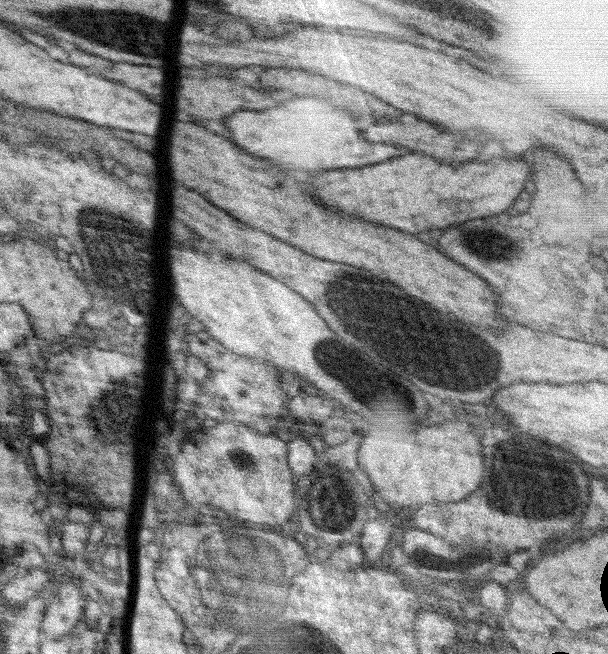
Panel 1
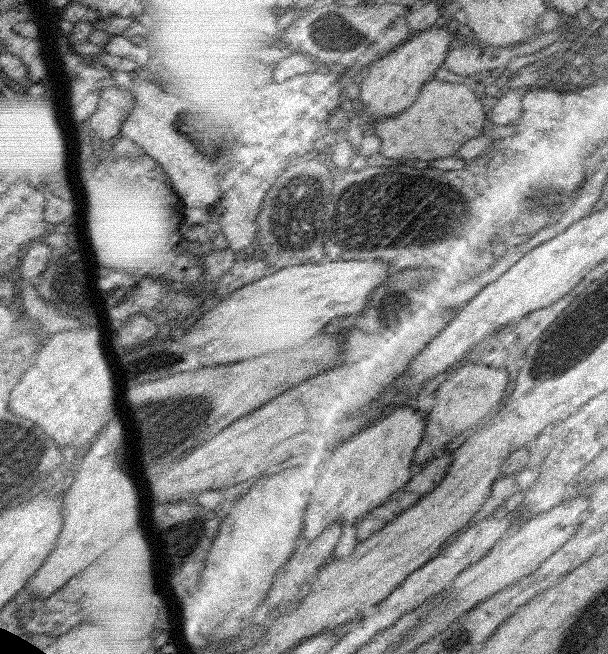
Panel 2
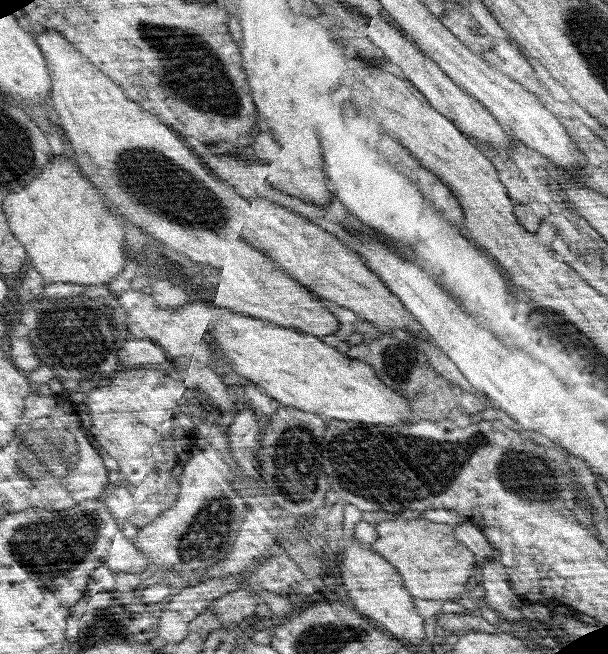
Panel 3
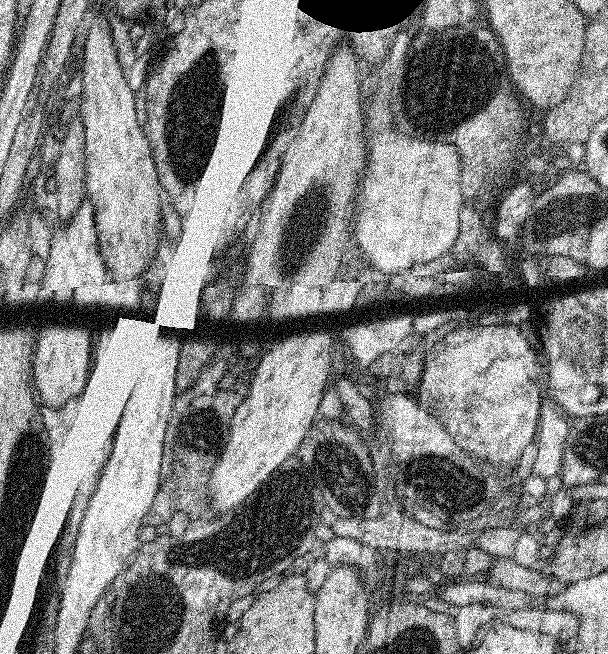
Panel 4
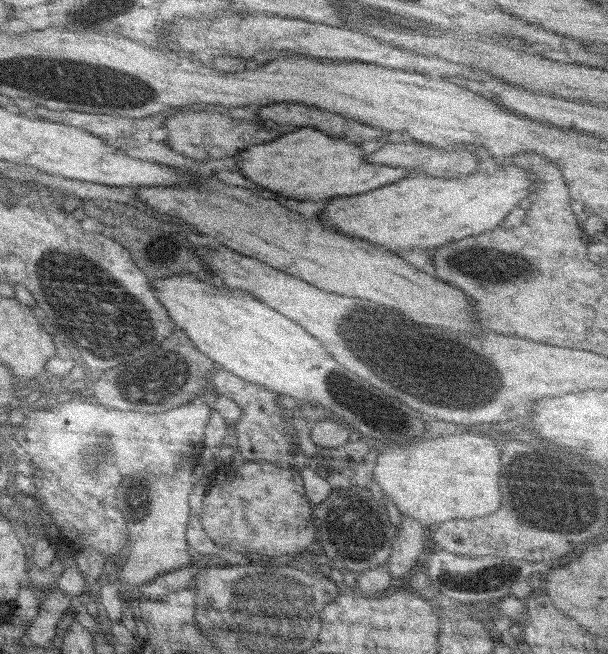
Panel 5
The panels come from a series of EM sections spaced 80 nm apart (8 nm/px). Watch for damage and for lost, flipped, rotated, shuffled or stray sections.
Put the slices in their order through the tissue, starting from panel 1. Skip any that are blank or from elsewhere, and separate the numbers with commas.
1, 5, 2, 3, 4

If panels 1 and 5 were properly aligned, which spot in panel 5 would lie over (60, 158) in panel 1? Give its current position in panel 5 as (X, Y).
(21, 213)

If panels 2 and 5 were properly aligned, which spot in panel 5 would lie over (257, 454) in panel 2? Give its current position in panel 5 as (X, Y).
(361, 257)

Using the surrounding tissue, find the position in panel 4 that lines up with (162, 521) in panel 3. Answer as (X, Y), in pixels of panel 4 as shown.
(493, 456)

